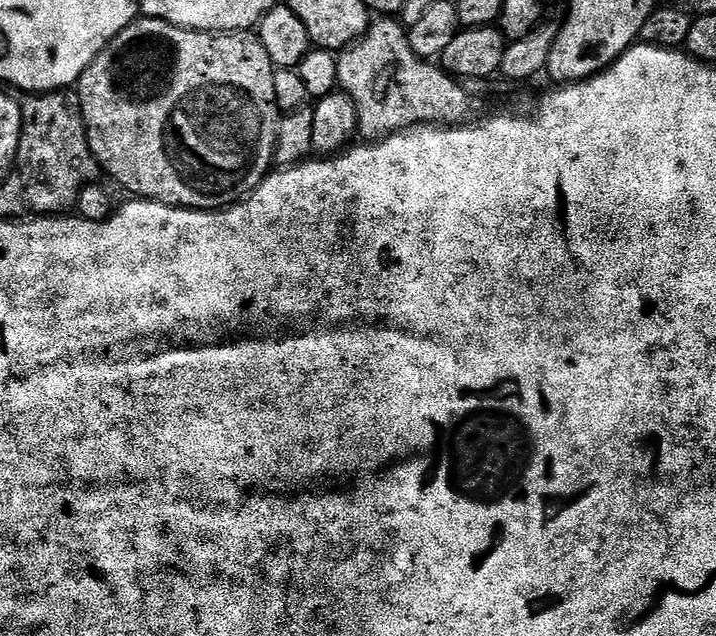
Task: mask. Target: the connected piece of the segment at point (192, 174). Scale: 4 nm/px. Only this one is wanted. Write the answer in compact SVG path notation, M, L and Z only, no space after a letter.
M141 15L139 18L133 20L132 23L127 24L125 28L98 53L94 58L94 62L90 62L90 66L81 74L78 81L78 95L80 105L82 106L84 121L86 122L86 130L88 131L90 150L95 154L101 169L103 169L105 173L109 172L126 191L132 192L128 194L131 194L133 197L143 198L145 200L157 200L159 204L169 204L175 208L207 208L209 210L215 210L217 208L228 208L232 204L239 204L241 200L251 196L252 191L264 181L265 176L269 175L270 169L273 167L276 159L276 143L278 142L278 130L280 129L280 121L282 119L282 113L274 92L274 74L276 73L276 69L277 67L273 64L270 54L266 52L266 46L260 41L259 35L253 34L251 31L221 32L219 34L215 32L199 32L193 28L179 28L170 22L159 20L153 16Z

